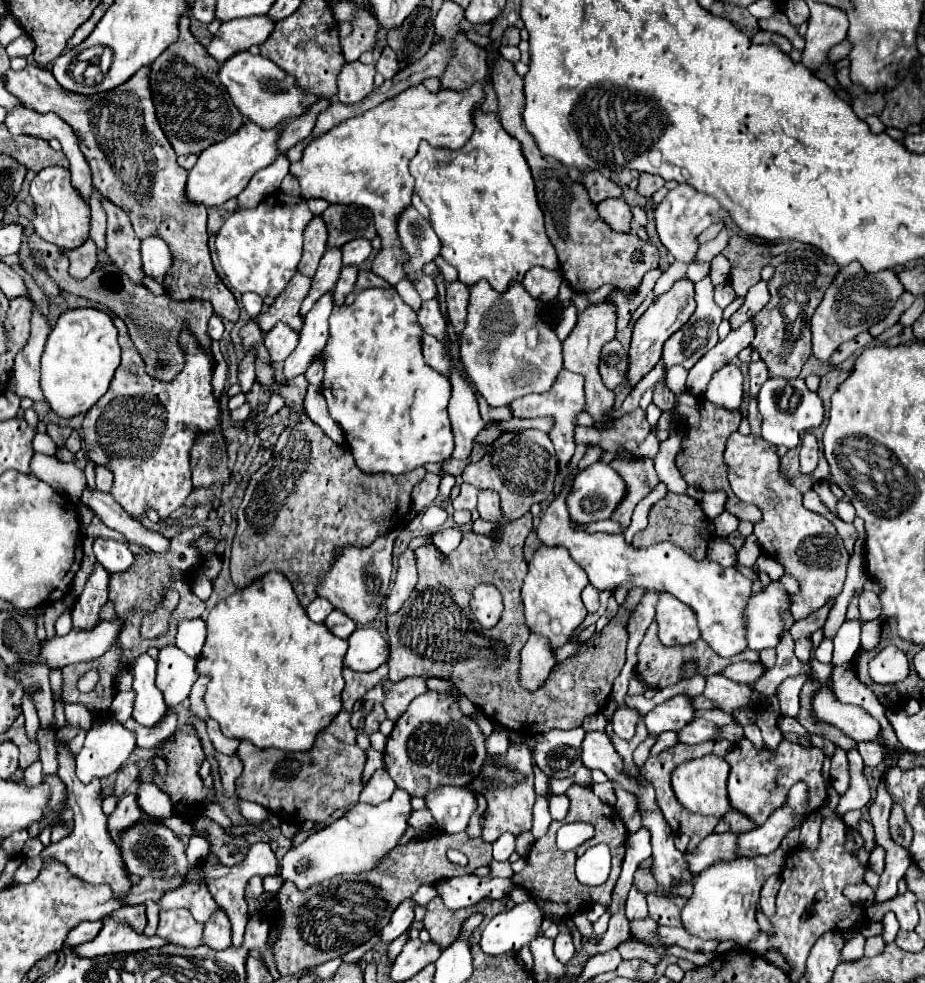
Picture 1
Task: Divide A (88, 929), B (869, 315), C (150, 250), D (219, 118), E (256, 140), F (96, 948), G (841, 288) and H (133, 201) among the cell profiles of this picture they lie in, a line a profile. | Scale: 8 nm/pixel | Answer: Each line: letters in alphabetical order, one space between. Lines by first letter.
A
B G
C
D
E
F
H

